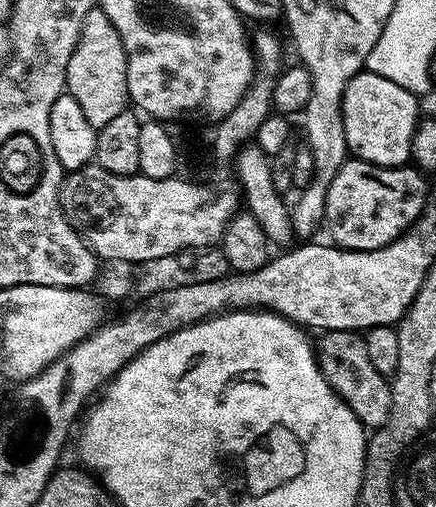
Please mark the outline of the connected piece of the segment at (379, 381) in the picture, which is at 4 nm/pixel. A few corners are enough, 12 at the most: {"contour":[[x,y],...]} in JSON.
{"contour":[[356,331],[317,340],[318,368],[367,429],[388,421],[387,376]]}

